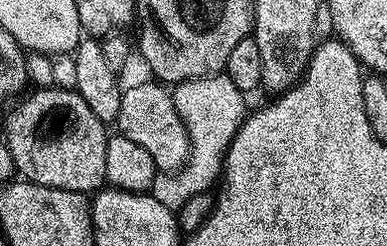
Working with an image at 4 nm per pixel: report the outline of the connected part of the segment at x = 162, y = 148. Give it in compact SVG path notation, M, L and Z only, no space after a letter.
M148 81L137 82L134 86L126 85L122 89L119 116L115 123L116 129L123 136L127 136L127 140L135 140L135 144L140 144L150 154L151 160L155 160L158 171L176 172L182 170L185 167L185 163L189 160L191 149L191 137L189 138L189 130L185 127L188 126L186 119L179 116L172 93L160 81Z

